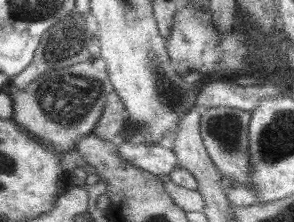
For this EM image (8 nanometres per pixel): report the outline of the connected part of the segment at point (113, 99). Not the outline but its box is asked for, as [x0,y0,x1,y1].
[93,92,126,146]

